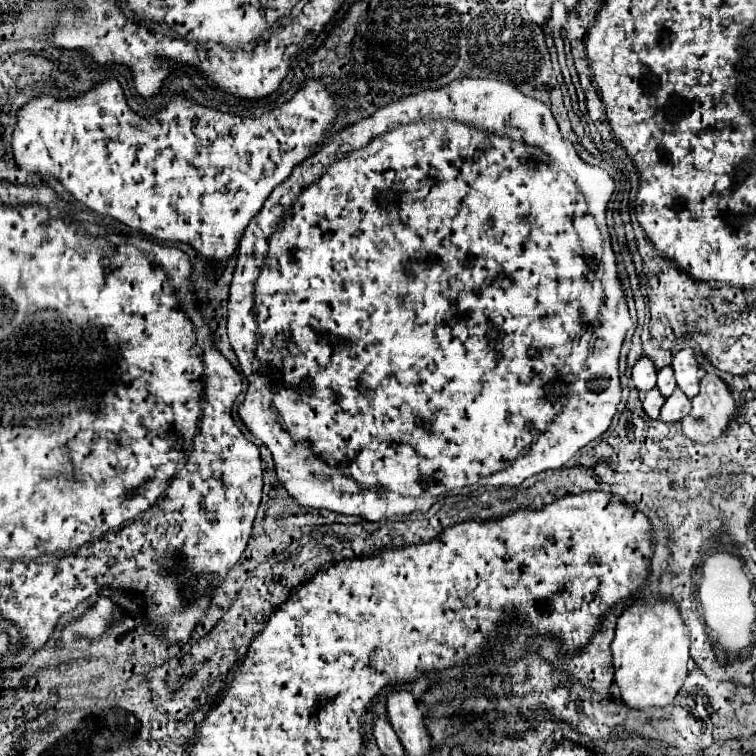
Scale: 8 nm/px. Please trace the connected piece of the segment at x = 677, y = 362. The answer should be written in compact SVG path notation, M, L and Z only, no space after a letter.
M684 347L674 355L672 361L678 387L692 399L698 393L698 361L692 347Z

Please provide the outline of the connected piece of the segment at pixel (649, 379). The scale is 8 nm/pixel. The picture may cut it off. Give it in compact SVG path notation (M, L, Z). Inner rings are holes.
M640 357L632 369L634 385L640 393L646 393L656 387L656 367L650 357Z

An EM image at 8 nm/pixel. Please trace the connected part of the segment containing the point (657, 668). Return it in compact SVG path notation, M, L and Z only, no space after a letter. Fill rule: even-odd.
M670 599L652 603L634 601L618 619L616 637L612 641L614 681L620 687L620 699L632 709L652 705L670 705L684 685L690 659L690 633L680 617L678 605Z

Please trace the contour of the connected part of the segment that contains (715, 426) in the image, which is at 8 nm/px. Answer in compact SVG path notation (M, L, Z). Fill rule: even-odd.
M706 373L700 379L700 393L692 399L690 413L682 419L682 431L692 441L712 441L722 435L730 417L734 415L734 399L728 385Z

